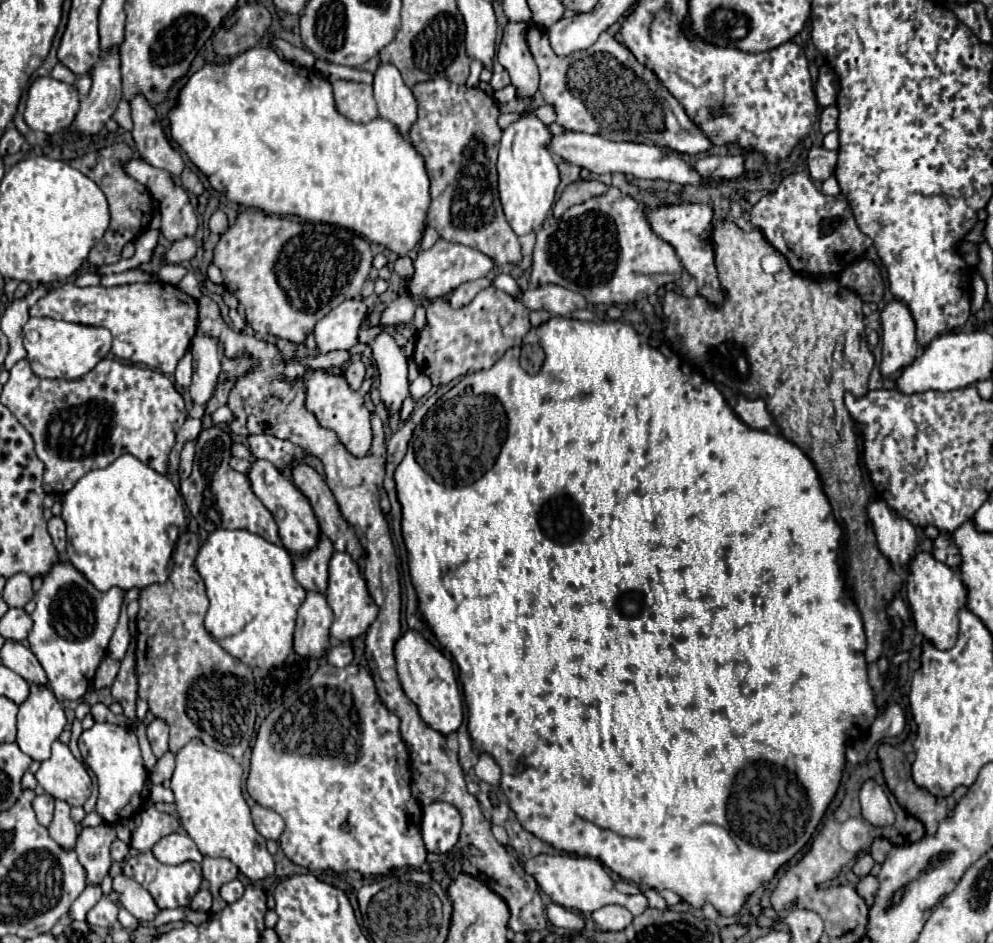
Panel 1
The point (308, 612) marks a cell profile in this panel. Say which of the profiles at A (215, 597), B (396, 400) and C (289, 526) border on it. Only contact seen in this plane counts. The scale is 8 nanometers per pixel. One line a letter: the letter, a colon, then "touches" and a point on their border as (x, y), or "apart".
A: touches (295, 621)
B: apart
C: apart

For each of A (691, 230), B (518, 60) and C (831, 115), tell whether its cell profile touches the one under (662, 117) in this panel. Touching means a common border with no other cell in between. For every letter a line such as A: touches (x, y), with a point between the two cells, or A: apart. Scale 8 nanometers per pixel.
A: apart
B: touches (533, 58)
C: apart

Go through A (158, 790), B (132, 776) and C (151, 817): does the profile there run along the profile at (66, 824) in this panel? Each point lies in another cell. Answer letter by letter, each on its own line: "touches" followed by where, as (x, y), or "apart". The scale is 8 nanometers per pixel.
A: apart
B: apart
C: apart

